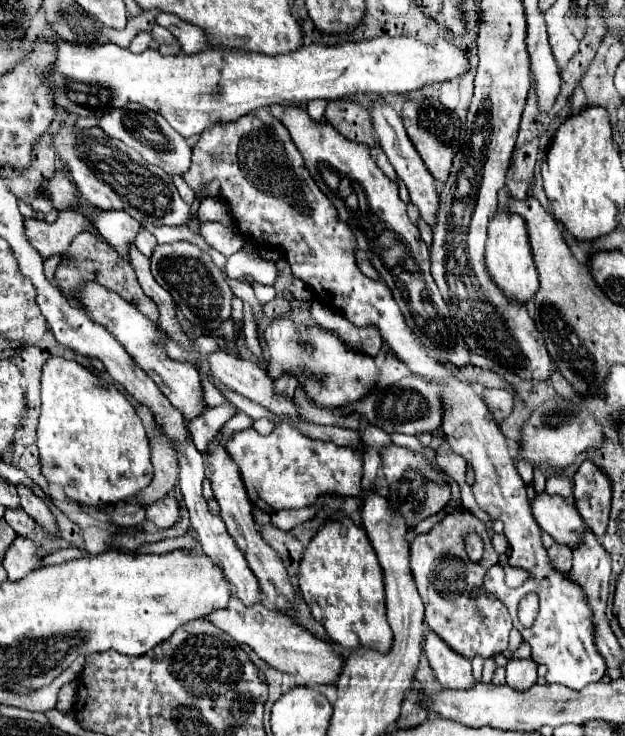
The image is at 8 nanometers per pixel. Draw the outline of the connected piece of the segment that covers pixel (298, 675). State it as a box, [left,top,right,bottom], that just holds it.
[208,596,344,688]

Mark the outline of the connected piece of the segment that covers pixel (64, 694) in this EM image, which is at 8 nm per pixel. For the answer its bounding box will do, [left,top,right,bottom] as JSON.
[56,682,76,714]

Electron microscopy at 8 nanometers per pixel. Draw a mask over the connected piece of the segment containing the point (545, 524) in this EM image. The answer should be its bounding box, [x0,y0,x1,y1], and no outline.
[532,492,586,548]

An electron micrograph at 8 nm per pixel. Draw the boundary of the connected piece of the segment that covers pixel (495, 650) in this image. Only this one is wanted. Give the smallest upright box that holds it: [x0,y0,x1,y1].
[410,510,512,658]

